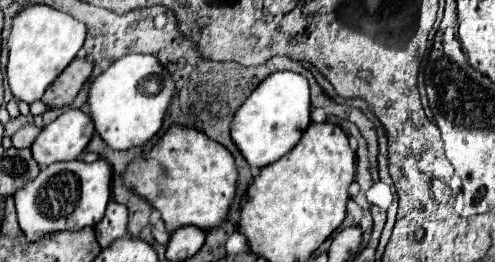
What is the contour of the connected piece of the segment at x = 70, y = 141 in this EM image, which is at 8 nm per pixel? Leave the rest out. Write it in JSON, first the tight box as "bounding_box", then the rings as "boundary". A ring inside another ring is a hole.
{"bounding_box":[32,110,94,166],"boundary":[[[66,110],[64,114],[60,114],[54,122],[50,122],[48,126],[42,128],[38,140],[32,144],[32,154],[34,160],[40,166],[50,166],[54,162],[66,162],[66,160],[74,160],[82,154],[82,150],[88,146],[90,138],[94,134],[94,122],[88,114],[84,114],[82,110]]]}

